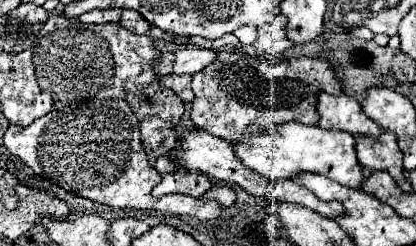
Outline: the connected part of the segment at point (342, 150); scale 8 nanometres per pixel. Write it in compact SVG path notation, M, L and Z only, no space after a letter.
M289 121L257 133L243 133L241 139L231 141L231 147L243 165L263 173L269 179L293 177L299 171L311 171L325 175L345 187L359 187L365 177L363 167L353 153L353 135L337 129L319 129L315 125Z

